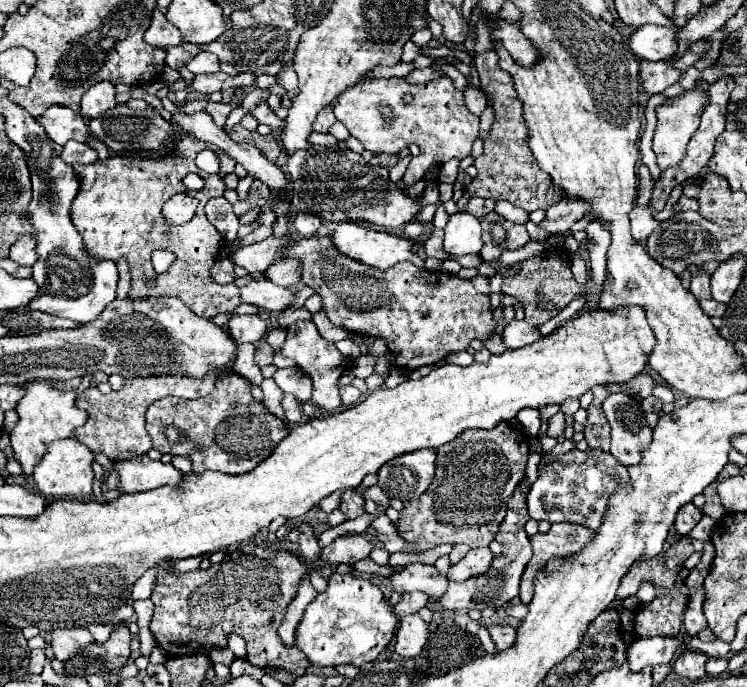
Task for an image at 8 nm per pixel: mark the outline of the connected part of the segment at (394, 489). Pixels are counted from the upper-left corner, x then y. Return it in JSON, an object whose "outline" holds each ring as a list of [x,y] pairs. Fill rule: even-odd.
{"outline":[[[420,449],[408,455],[398,455],[396,459],[384,463],[378,471],[378,485],[388,497],[400,501],[418,499],[432,483],[436,469],[436,451]]]}

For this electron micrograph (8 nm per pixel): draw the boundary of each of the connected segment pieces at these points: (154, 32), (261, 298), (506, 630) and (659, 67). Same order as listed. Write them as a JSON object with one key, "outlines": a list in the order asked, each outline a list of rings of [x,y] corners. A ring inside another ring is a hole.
{"outlines":[[[[154,9],[152,13],[152,23],[148,27],[148,31],[144,33],[144,41],[150,43],[152,47],[170,47],[170,45],[180,45],[182,43],[182,35],[180,31],[166,19],[166,15],[162,13],[162,9]]],[[[264,279],[266,283],[250,283],[242,287],[242,303],[256,305],[269,311],[282,311],[292,303],[296,289],[274,285],[272,281]]],[[[494,625],[494,627],[488,627],[488,631],[498,651],[506,651],[516,641],[516,629],[510,625]]],[[[642,61],[640,65],[640,77],[642,77],[642,89],[650,95],[662,93],[662,89],[678,83],[680,71],[670,67],[668,63],[652,63],[652,61]]]]}

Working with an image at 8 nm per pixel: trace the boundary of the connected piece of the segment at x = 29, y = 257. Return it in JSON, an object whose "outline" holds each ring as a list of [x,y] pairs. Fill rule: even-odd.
{"outline":[[[22,235],[12,247],[10,247],[10,259],[16,261],[18,265],[34,265],[38,255],[36,255],[36,243],[32,235]]]}

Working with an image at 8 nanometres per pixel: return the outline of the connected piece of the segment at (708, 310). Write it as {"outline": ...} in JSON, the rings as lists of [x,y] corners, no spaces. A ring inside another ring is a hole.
{"outline":[[[704,299],[704,301],[700,301],[700,307],[704,309],[704,313],[706,313],[708,317],[724,317],[724,313],[726,313],[726,305],[722,305],[722,303],[714,301],[714,299]]]}

